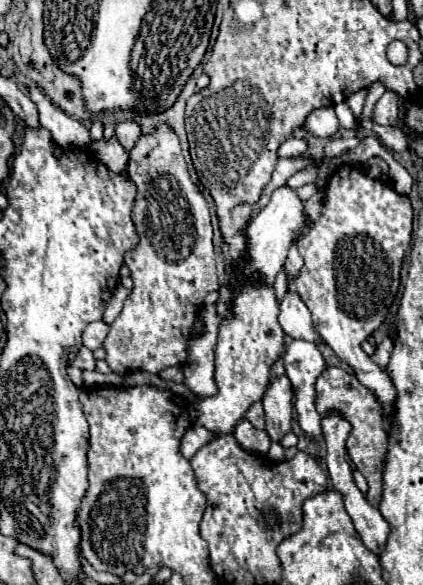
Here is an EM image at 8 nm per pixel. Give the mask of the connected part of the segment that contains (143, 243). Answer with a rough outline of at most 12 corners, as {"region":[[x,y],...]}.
{"region":[[168,125],[130,151],[134,287],[116,373],[188,361],[220,287],[210,211]]}

